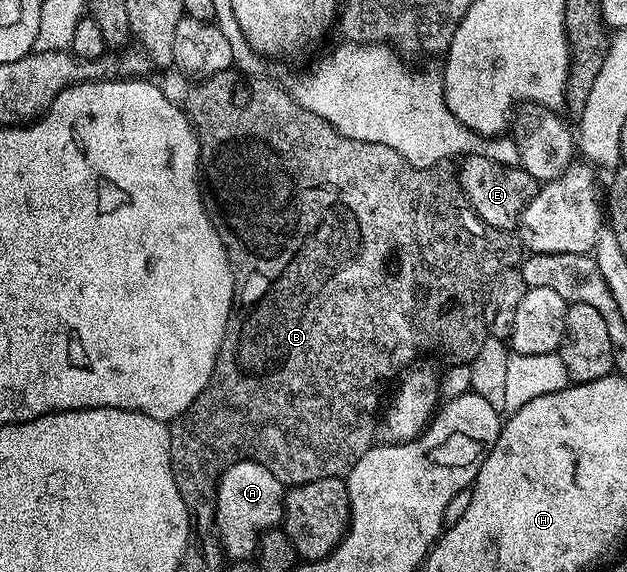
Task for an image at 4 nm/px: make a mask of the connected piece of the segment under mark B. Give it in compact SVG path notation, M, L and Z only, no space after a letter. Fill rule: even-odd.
M230 69L228 71L220 71L214 75L208 75L207 78L194 82L193 88L189 91L189 96L183 102L183 110L189 116L189 122L193 124L193 130L197 132L197 144L201 150L201 162L199 164L199 175L203 180L203 198L207 204L209 219L215 225L215 229L219 233L219 237L225 246L225 252L229 258L229 264L233 270L233 289L235 298L233 300L233 312L229 315L229 324L225 330L225 336L221 342L221 348L217 354L215 361L215 369L212 377L209 378L209 384L203 389L203 393L199 393L199 397L195 397L195 401L191 401L191 405L178 417L168 424L169 440L171 441L171 449L169 450L169 460L173 466L173 476L175 477L175 485L179 485L183 501L187 505L192 522L197 523L201 527L212 528L215 523L215 492L217 489L217 481L222 473L231 465L235 465L244 459L255 461L259 465L263 465L267 469L271 469L271 473L275 473L275 477L284 481L289 485L298 483L306 483L307 481L319 481L323 477L335 477L340 479L348 476L349 470L355 465L355 461L359 461L359 457L363 457L363 453L367 453L369 447L374 446L373 430L378 430L379 427L379 412L383 407L383 399L381 403L381 394L385 391L385 383L392 384L414 362L413 359L420 353L424 347L438 347L443 354L450 360L453 365L468 365L473 362L475 357L479 357L479 349L483 349L483 341L487 338L485 329L485 288L495 277L495 273L499 273L508 267L517 267L523 259L523 248L521 240L517 238L513 231L500 231L491 225L487 225L477 216L475 209L471 209L471 205L465 199L465 194L461 192L461 182L458 181L454 168L449 165L438 165L436 167L412 167L400 157L394 157L387 145L379 145L371 141L355 141L351 137L347 137L343 133L336 131L330 123L323 121L323 117L319 117L314 111L308 107L299 105L290 97L288 90L284 86L280 87L277 83L272 83L269 79L264 79L261 75L244 75L238 69Z

